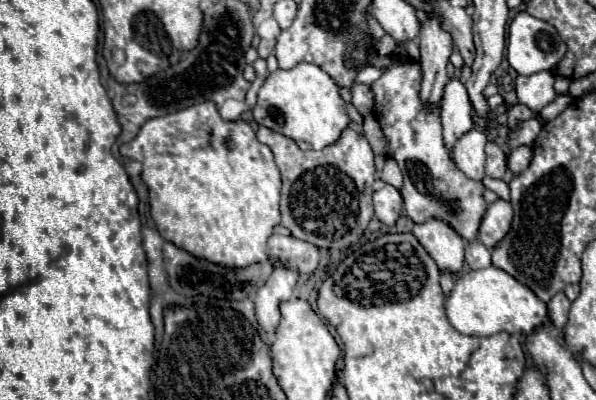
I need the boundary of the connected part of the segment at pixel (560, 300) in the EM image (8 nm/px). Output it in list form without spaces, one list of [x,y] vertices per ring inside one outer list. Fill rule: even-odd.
[[[560,291],[560,293],[556,293],[550,301],[548,301],[548,311],[550,311],[550,319],[552,319],[552,323],[556,325],[556,329],[558,329],[558,333],[562,335],[562,329],[564,329],[564,325],[566,325],[566,321],[568,321],[568,311],[570,311],[570,301],[568,301],[568,297]]]

